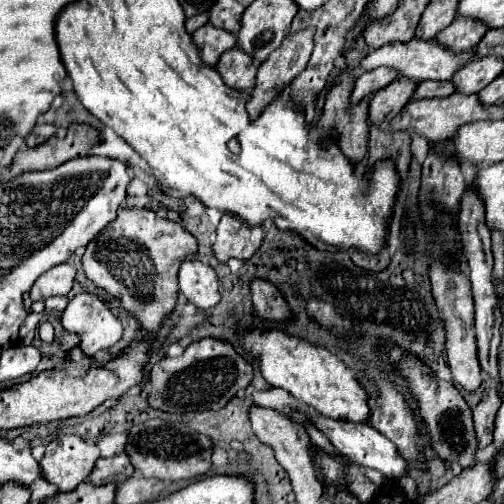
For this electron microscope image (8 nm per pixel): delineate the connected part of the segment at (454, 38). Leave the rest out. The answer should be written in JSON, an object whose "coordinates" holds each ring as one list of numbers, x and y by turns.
{"coordinates":[[456,16,456,20,436,38,452,52,466,52,482,40,484,32,488,30,484,28,484,24,480,24,480,20,460,20,460,16]]}

